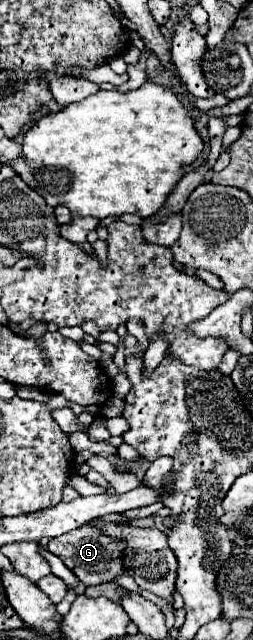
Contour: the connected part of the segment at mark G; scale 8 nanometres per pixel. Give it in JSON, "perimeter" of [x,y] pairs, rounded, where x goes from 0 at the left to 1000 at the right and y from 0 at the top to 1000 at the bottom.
{"perimeter":[[[332,819],[332,822],[285,828],[269,834],[245,834],[229,841],[198,841],[182,859],[221,866],[340,916],[387,916],[387,913],[411,913],[411,909],[443,909],[466,900],[498,897],[490,878],[482,878],[498,847],[403,834],[403,828],[372,825],[364,819]]]}

